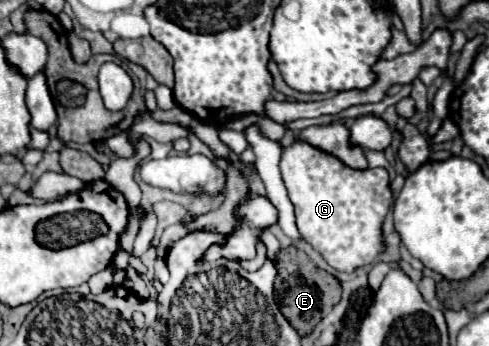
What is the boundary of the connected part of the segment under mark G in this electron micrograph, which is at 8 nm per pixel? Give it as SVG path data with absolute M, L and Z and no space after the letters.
M293 142L281 152L281 176L295 206L297 228L329 266L339 272L355 272L371 264L383 246L383 220L393 202L385 168L347 168L339 158L307 142Z

